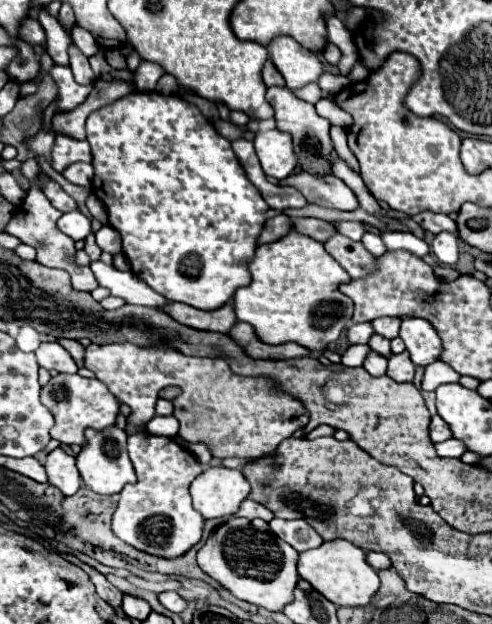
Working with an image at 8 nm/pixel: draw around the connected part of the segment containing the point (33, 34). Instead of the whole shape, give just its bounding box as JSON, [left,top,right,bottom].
[18,17,46,45]

